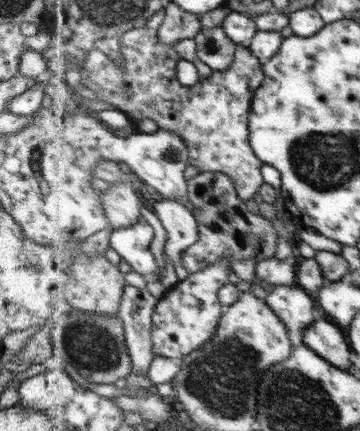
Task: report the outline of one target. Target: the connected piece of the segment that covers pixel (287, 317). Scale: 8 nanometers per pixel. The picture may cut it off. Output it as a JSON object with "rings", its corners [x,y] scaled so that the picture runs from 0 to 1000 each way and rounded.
{"rings":[[[758,661],[739,698],[794,749],[803,770],[844,784],[847,766],[872,747],[875,684],[825,661]]]}

